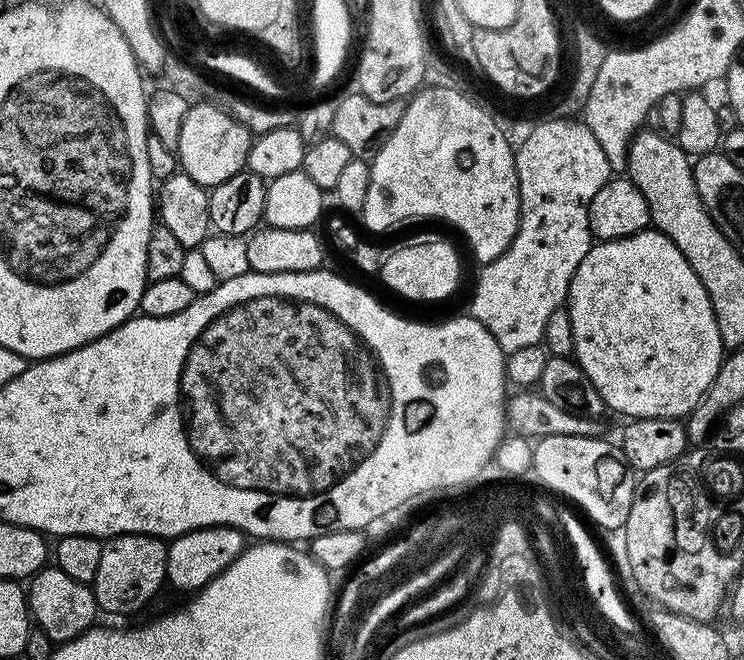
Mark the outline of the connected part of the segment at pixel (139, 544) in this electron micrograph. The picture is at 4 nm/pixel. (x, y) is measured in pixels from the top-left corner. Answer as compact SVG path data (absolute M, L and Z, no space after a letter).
M109 536L102 543L98 574L94 574L92 593L97 609L112 616L132 616L140 612L160 592L166 580L168 544L159 536Z

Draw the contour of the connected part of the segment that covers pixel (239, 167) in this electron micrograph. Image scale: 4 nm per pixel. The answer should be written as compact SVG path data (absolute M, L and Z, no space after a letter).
M219 103L196 104L188 109L182 121L182 138L178 138L178 164L204 189L211 190L217 184L226 182L234 174L245 171L248 162L248 149L252 147L254 136L247 128L236 121Z

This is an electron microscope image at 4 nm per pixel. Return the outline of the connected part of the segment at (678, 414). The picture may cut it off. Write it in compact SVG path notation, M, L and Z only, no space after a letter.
M647 228L636 235L627 236L624 239L610 241L599 241L595 243L582 258L578 268L571 279L570 290L566 307L571 318L571 326L574 333L573 357L585 376L592 382L598 394L603 398L605 407L624 414L629 419L640 419L642 417L670 417L672 419L683 419L691 415L693 409L700 404L700 400L713 384L714 378L720 372L724 361L725 347L721 342L721 331L718 330L717 318L713 312L712 303L706 288L702 286L701 279L694 273L685 255L678 250L678 246L670 238L666 238L659 231Z

